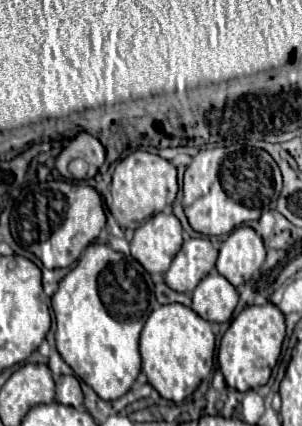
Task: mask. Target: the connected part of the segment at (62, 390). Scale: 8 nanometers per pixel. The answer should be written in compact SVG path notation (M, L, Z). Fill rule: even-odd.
M61 376L57 382L57 402L81 408L83 406L83 392L79 380L75 376Z

